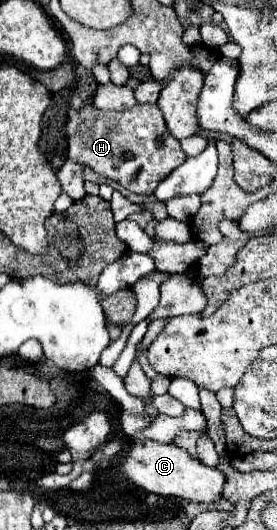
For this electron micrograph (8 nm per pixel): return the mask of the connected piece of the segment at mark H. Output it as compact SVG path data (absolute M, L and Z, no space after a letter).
M136 104L124 112L104 112L96 106L82 106L66 124L66 138L70 160L92 168L96 174L142 196L152 196L166 174L186 160L180 142L168 132L164 116L156 104Z

